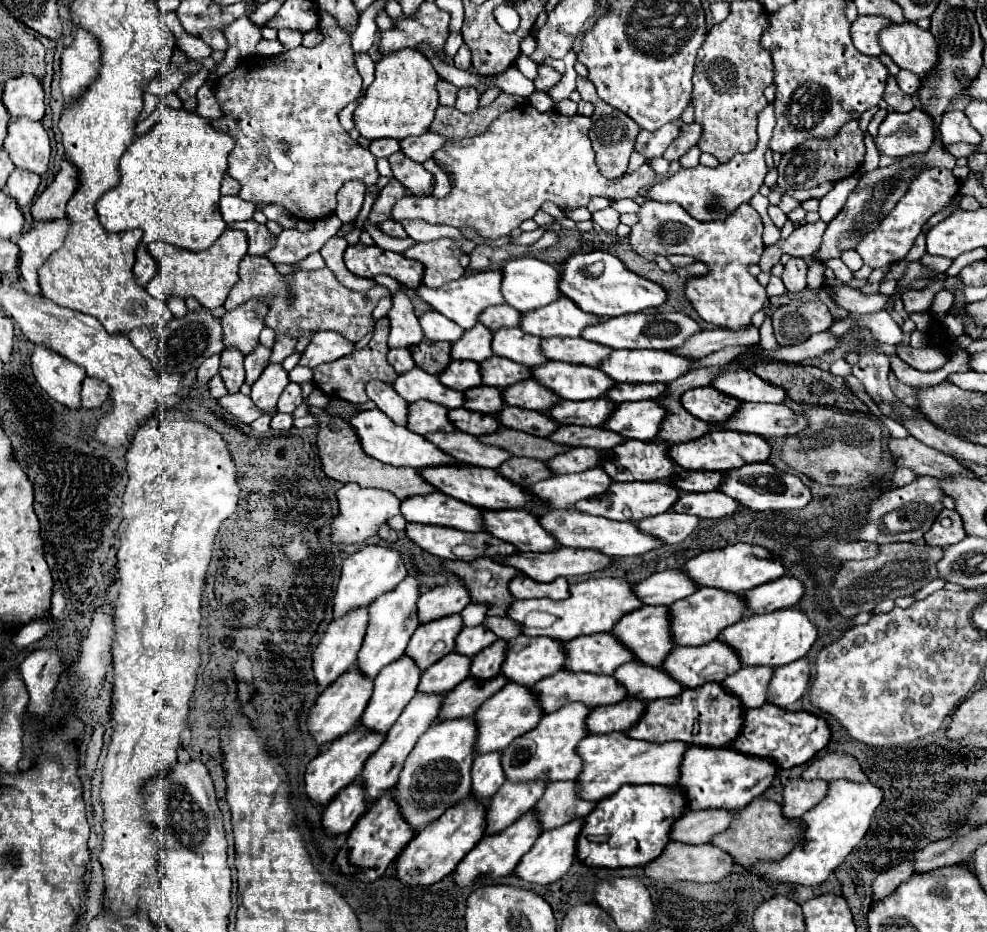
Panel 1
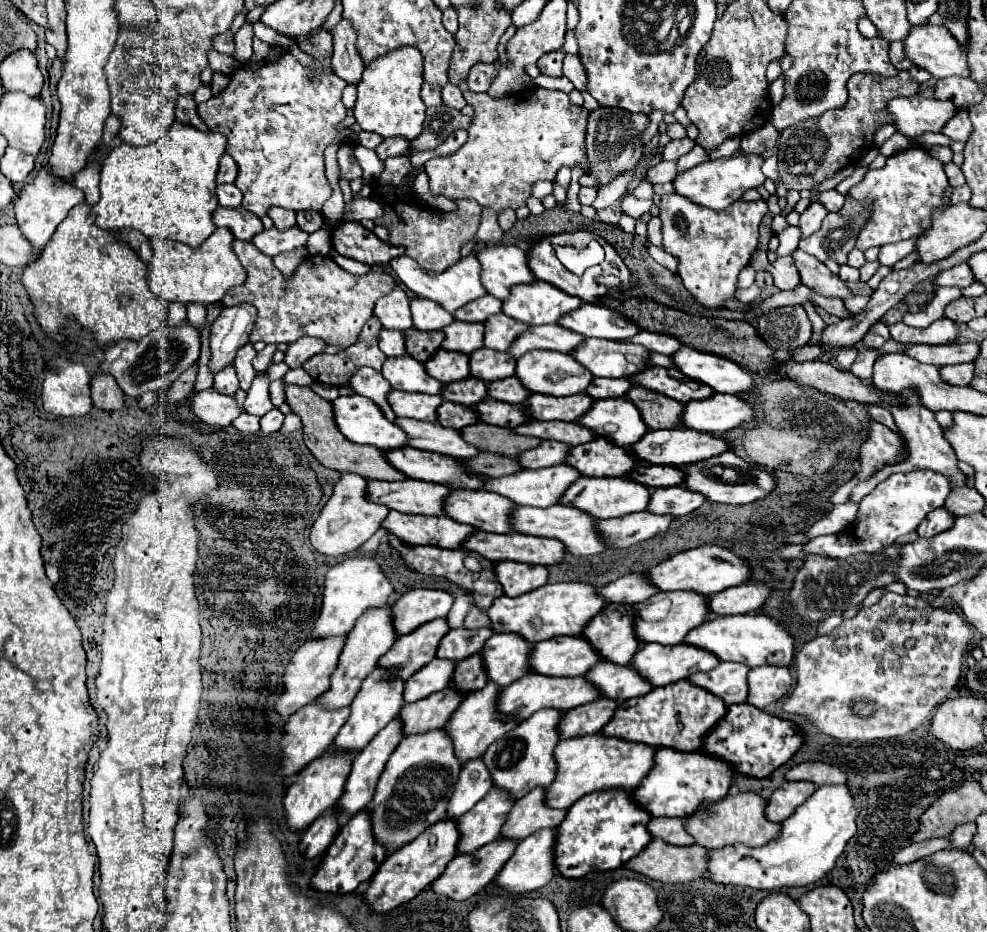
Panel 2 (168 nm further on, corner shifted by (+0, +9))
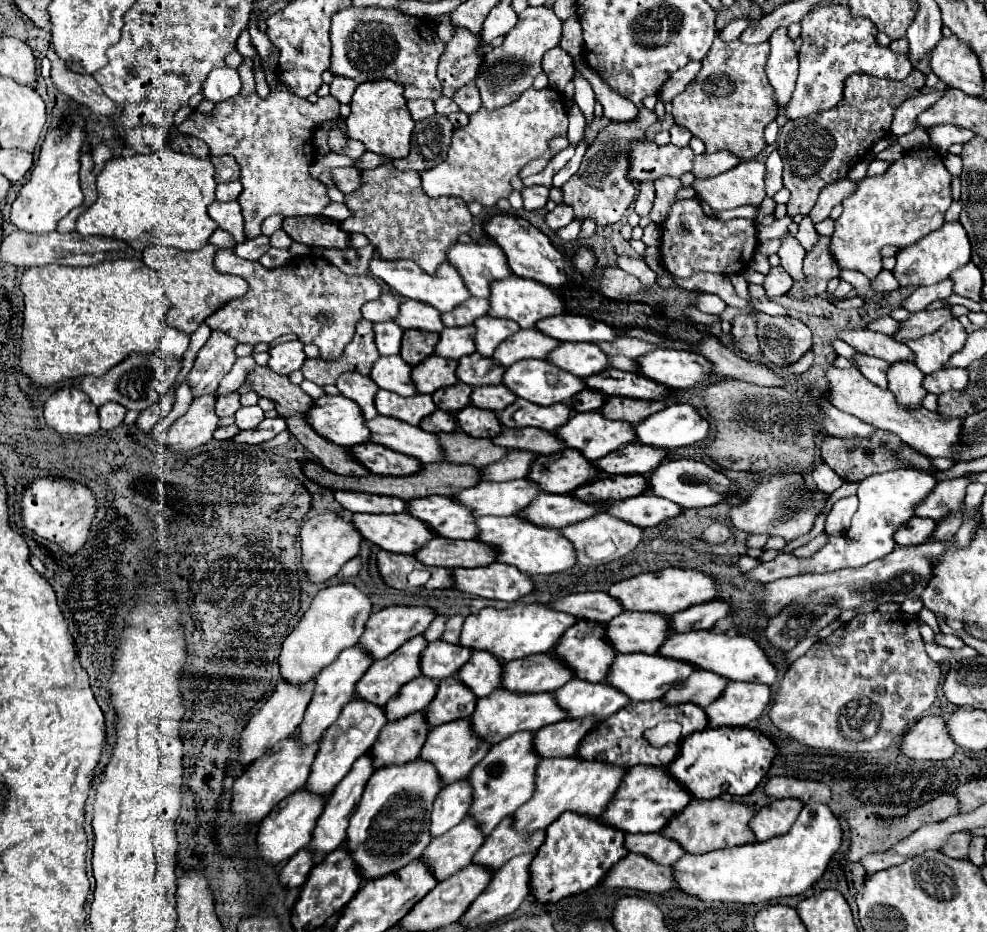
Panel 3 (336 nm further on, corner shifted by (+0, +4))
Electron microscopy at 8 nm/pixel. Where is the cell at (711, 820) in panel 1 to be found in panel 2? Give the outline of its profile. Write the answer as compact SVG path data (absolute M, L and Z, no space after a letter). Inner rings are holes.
M652 818L648 828L652 838L660 838L674 846L690 846L694 838L684 830L684 818Z

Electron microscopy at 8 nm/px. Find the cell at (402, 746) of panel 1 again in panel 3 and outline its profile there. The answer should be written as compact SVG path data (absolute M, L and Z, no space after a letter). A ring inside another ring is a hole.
M366 753L354 763L352 771L342 779L342 783L338 783L334 787L334 791L332 791L332 795L330 795L326 807L324 807L324 813L320 815L320 819L316 823L316 829L312 833L312 841L308 845L310 849L314 849L316 859L322 859L322 855L328 855L330 851L338 849L346 841L346 823L350 821L350 815L354 813L354 807L360 803L362 791L364 791L372 773L374 773L374 759L372 759L370 753Z

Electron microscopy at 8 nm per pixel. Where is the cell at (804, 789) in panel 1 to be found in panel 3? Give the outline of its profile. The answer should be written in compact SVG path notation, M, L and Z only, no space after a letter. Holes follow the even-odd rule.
M778 799L770 805L762 807L754 819L750 821L750 829L756 835L756 841L766 841L770 837L782 835L792 827L798 813L802 811L804 803L800 799Z

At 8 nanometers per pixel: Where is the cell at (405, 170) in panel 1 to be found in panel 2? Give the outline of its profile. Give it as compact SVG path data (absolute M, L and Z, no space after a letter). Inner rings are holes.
M408 156L388 158L384 162L384 170L380 178L373 185L373 199L384 209L384 216L376 218L374 224L388 228L388 244L402 246L410 258L414 258L424 270L428 272L444 272L448 266L460 260L460 248L468 240L476 236L480 226L480 212L482 208L478 202L469 199L456 201L457 211L441 212L415 205L414 200L408 198L408 191L403 184L404 176L412 172L412 162Z

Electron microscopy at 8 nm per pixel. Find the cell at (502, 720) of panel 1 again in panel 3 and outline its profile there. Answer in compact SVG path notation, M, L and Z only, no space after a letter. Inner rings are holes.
M464 717L464 719L450 721L450 723L442 723L434 731L430 731L430 739L426 739L426 747L422 747L420 757L422 759L432 759L432 763L438 767L438 773L442 775L442 781L446 785L450 785L458 779L466 779L470 775L472 767L486 757L490 747L492 745L488 741L484 741L482 737L478 737L474 733L470 719Z

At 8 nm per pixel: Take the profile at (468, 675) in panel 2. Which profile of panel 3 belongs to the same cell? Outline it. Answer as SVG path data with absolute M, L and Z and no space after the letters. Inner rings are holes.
M446 677L438 683L438 695L426 709L430 715L430 725L448 723L460 717L470 717L476 707L476 695L456 677Z

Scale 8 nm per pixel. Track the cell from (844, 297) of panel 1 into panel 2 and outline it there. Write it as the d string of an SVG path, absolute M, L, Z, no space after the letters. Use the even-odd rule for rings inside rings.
M796 248L792 254L794 258L794 266L798 268L798 274L800 274L800 282L808 288L812 288L814 292L818 294L824 294L824 296L838 296L838 298L846 298L850 296L852 292L846 288L846 284L834 276L826 264L818 262L814 256L806 254L804 250Z

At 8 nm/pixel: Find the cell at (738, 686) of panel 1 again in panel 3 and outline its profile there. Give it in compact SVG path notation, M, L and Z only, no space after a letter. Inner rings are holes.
M698 669L686 681L676 683L664 695L664 699L668 703L688 703L688 701L692 701L692 703L698 703L700 707L708 707L710 703L714 703L724 693L728 683L730 681L726 681L722 675Z

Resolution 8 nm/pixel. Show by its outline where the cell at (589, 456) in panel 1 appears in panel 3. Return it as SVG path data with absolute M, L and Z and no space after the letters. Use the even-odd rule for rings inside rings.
M512 451L506 459L500 459L498 463L492 463L490 467L482 469L484 481L512 481L528 477L530 465L534 463L538 455L532 451Z

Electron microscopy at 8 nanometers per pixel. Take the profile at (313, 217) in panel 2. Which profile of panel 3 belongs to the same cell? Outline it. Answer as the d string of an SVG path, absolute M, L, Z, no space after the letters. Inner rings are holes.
M324 215L286 219L282 223L282 229L296 243L304 243L308 247L350 249L350 233L346 233L338 221L332 221Z

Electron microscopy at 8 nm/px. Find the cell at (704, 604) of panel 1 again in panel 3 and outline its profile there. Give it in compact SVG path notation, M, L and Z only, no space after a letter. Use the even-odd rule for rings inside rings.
M622 611L608 623L610 643L618 653L658 653L670 631L670 619L664 613Z

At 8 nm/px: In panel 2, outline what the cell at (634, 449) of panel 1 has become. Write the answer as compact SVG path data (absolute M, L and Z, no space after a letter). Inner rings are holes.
M594 438L592 442L570 448L564 464L574 466L582 476L626 476L638 460L628 448Z

